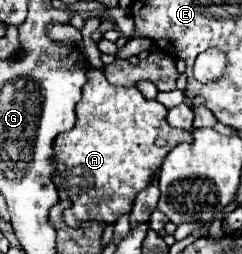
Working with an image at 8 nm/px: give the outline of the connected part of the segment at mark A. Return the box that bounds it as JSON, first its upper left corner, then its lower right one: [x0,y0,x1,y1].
[53,69,193,223]

